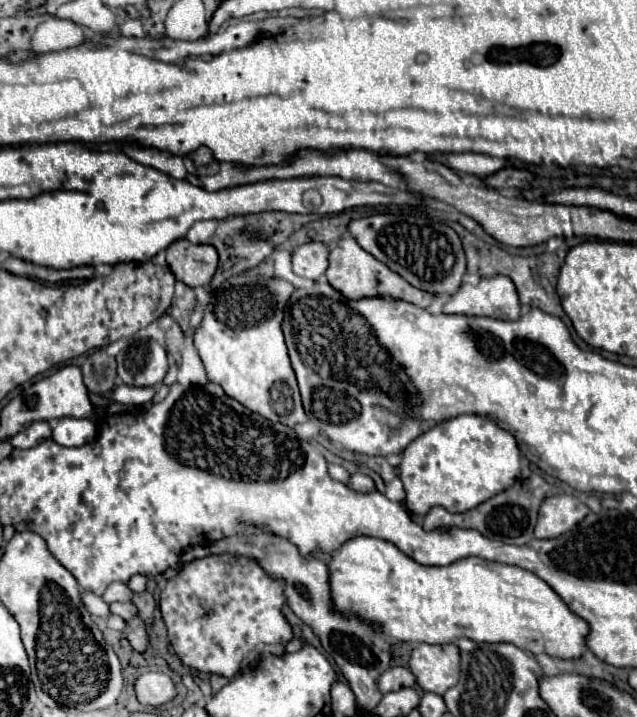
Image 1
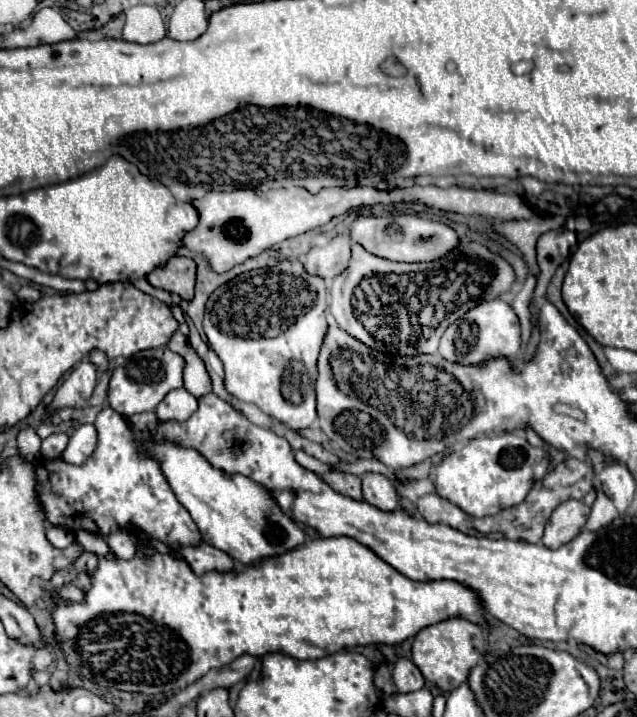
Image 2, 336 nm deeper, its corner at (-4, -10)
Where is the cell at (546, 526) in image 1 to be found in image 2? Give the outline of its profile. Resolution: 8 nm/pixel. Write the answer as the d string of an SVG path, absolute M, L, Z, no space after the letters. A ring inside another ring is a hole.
M567 500L561 506L557 506L545 526L543 544L547 548L559 548L573 540L585 526L589 512L591 508L581 500Z

